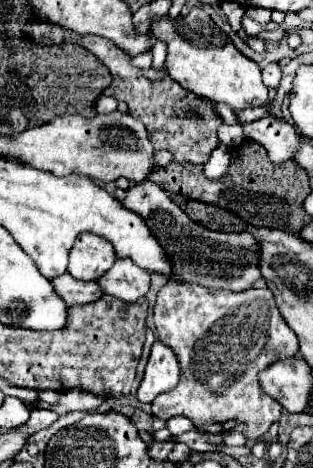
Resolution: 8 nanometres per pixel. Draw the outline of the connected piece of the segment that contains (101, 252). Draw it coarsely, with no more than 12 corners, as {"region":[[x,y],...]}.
{"region":[[79,234],[67,272],[95,280],[115,264],[115,248],[97,234]]}

